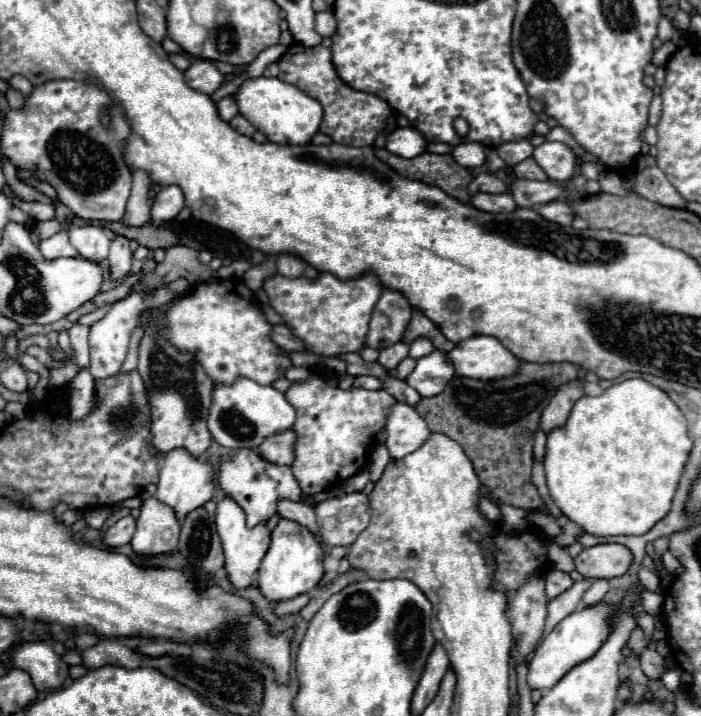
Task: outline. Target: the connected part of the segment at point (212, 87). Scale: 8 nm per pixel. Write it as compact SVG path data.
M208 60L192 62L190 68L184 72L184 76L186 76L188 86L204 94L212 94L224 84L224 76Z

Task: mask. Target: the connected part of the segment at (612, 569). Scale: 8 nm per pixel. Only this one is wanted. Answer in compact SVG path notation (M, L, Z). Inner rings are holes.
M598 544L584 548L574 564L584 578L616 578L630 568L632 560L632 552L622 544Z

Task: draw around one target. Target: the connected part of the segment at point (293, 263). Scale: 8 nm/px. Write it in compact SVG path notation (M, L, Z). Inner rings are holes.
M290 254L278 256L276 266L278 266L278 274L288 276L288 278L302 278L302 276L306 276L306 278L314 280L318 276L318 270L316 268L312 268L304 260L300 260L296 256L290 256Z

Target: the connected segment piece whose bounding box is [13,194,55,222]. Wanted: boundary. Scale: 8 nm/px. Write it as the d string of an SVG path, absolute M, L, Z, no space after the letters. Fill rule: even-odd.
M15 194L13 196L13 203L38 222L50 220L55 214L55 209L51 204L37 201L28 202L20 199Z

